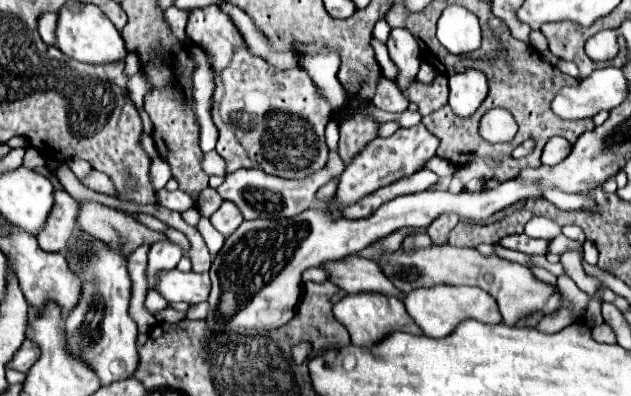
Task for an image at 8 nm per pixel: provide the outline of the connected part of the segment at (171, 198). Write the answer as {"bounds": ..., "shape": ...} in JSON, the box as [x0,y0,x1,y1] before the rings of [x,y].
{"bounds":[159,188,195,212],"shape":[[[165,188],[159,192],[159,204],[169,210],[177,210],[177,212],[185,212],[195,206],[193,200],[189,200],[189,196],[185,196],[185,192],[181,192],[181,190],[169,192]]]}

